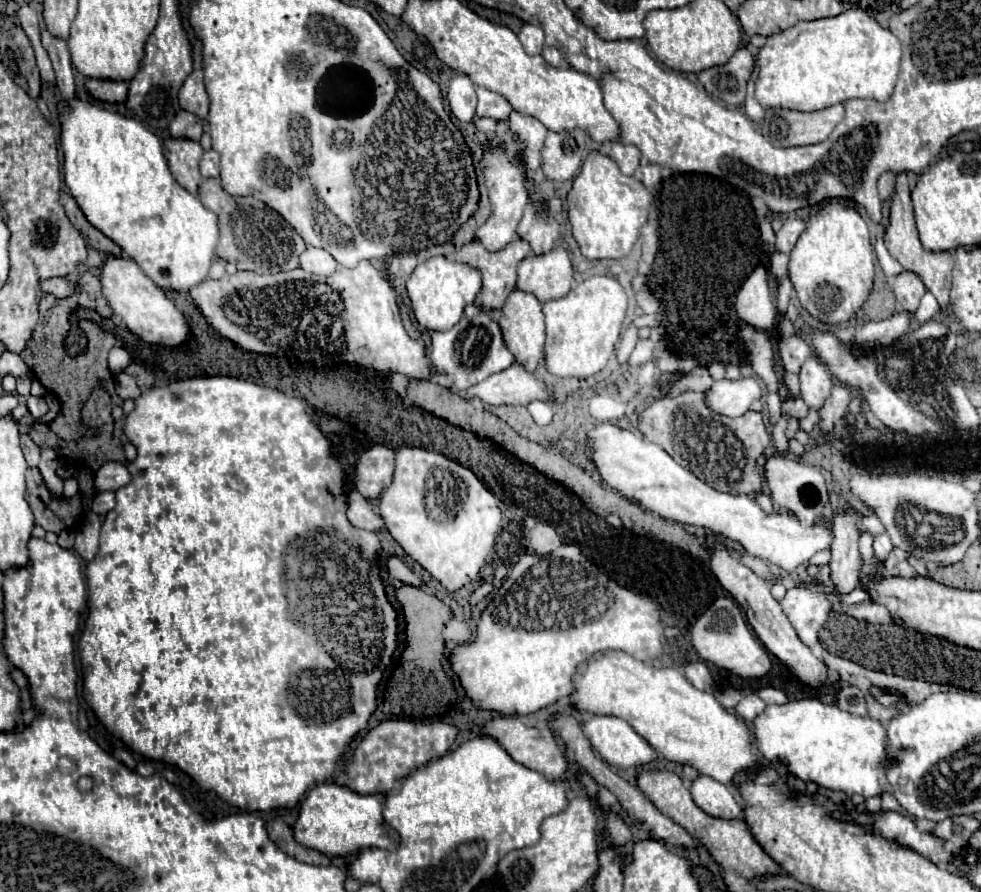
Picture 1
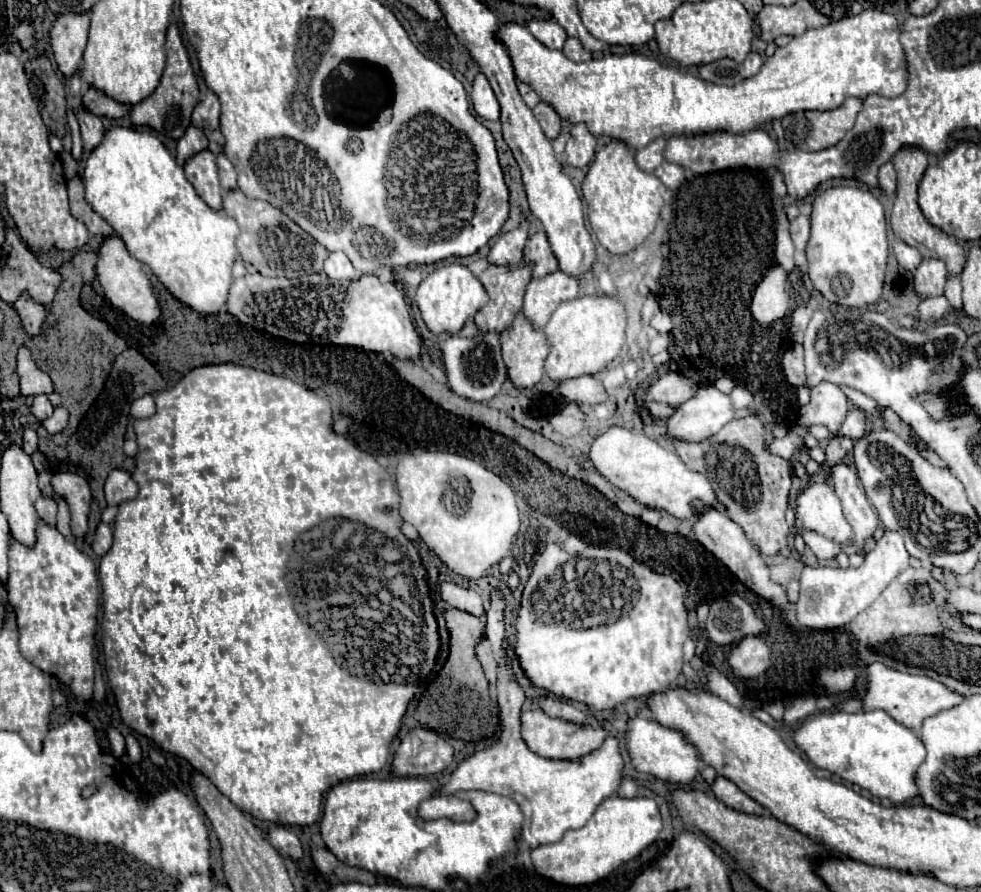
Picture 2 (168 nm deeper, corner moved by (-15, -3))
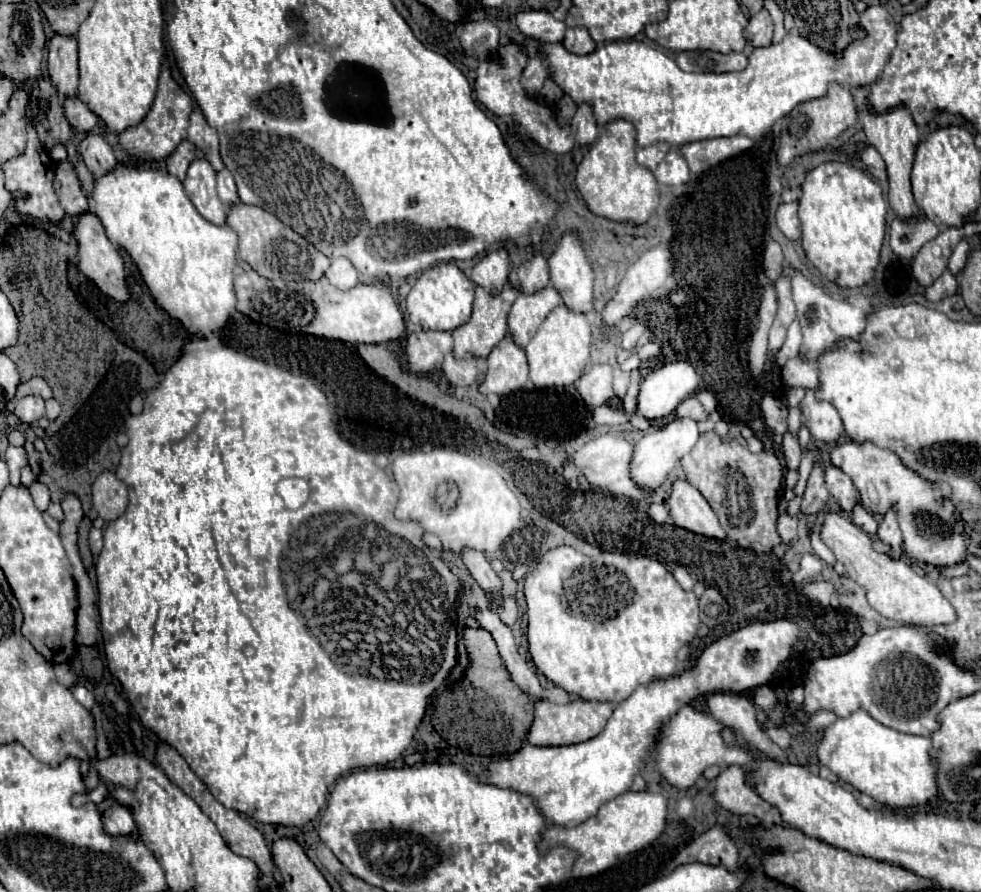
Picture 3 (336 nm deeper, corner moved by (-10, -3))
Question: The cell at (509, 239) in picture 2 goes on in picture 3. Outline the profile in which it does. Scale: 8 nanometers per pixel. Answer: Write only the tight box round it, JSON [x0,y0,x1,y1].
[470,249,508,295]

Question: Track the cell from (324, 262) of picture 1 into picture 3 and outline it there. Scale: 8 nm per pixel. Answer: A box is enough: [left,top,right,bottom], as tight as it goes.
[326,257,360,289]

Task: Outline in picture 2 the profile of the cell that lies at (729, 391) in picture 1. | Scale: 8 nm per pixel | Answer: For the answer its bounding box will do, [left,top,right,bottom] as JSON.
[667,385,735,441]

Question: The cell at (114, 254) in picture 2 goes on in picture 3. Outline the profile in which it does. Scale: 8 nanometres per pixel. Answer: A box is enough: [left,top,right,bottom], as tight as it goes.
[74,211,128,301]

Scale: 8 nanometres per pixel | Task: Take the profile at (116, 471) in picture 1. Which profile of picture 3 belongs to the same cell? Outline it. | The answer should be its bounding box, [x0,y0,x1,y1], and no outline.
[92,471,128,523]

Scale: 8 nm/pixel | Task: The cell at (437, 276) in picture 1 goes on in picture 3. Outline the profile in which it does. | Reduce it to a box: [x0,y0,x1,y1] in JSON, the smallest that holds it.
[406,263,474,331]

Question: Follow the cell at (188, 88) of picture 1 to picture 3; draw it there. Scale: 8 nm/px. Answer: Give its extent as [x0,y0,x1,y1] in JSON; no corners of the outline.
[186,109,224,171]

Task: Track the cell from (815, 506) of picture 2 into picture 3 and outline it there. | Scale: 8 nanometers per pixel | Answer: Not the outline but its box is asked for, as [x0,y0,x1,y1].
[822,513,956,627]

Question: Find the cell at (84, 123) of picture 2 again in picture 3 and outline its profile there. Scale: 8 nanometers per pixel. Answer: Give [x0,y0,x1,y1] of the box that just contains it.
[78,135,116,179]

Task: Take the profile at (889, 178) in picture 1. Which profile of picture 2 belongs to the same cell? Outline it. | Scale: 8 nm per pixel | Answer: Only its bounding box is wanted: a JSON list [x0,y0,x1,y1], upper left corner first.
[879,163,897,197]

